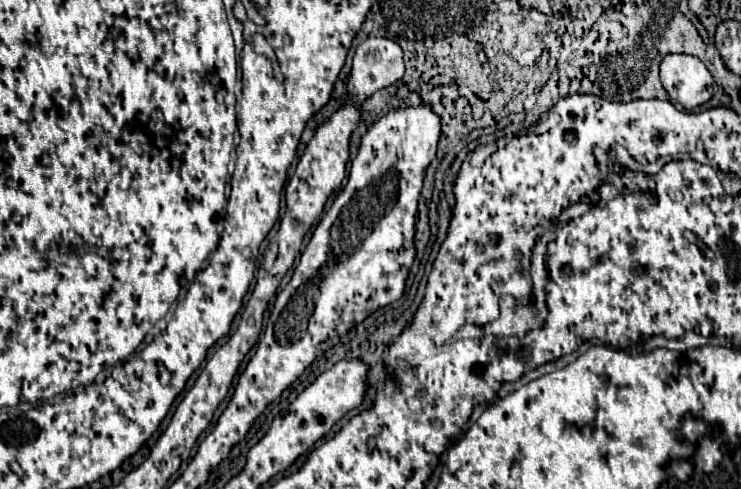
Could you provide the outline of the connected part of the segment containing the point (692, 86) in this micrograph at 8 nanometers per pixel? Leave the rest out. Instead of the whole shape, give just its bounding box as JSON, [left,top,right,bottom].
[660,55,714,109]

